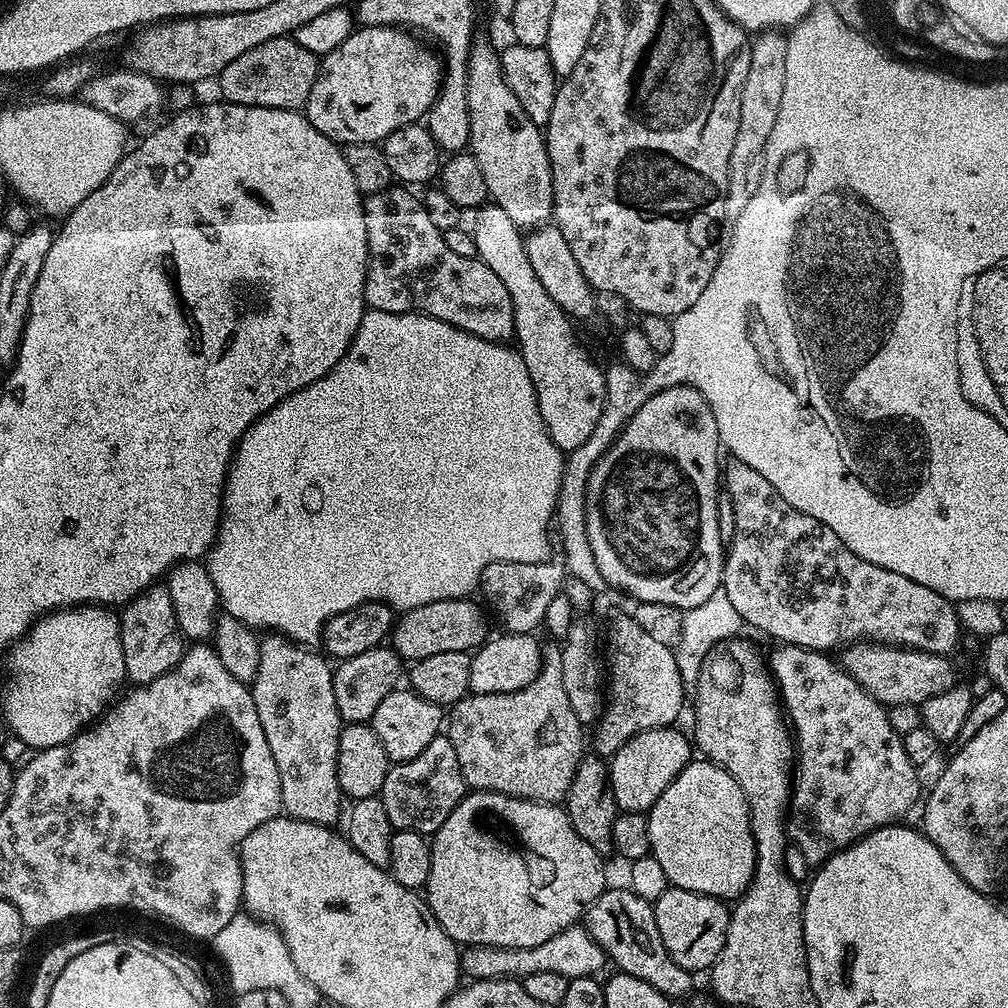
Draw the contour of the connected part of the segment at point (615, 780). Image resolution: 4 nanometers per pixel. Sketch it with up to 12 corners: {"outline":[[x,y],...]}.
{"outline":[[669,726],[611,756],[617,809],[647,813],[693,759]]}

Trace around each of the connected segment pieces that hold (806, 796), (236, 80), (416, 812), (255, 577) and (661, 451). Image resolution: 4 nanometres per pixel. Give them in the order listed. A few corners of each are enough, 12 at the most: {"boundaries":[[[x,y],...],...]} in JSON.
{"boundaries":[[[831,655],[766,663],[794,733],[788,839],[819,866],[921,799]],[[270,38],[222,70],[229,104],[303,109],[320,60]],[[441,734],[380,791],[401,832],[434,834],[466,794]],[[365,311],[251,424],[206,567],[305,646],[549,559],[515,347]],[[662,390],[588,479],[609,589],[681,610],[721,587],[722,445]]]}

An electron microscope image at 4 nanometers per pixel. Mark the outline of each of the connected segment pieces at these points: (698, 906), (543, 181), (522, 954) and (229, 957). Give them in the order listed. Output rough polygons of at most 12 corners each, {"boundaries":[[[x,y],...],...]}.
{"boundaries":[[[670,886],[654,901],[678,966],[711,969],[726,942],[725,901]],[[470,50],[470,151],[521,230],[552,220],[541,125],[500,52]],[[574,923],[533,948],[463,949],[472,980],[596,976],[602,946]],[[237,914],[218,930],[216,952],[231,987],[277,987],[293,971],[272,925]]]}

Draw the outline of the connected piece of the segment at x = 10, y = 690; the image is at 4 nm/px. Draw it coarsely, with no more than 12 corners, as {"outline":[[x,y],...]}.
{"outline":[[117,613],[40,617],[6,659],[4,720],[35,750],[126,680]]}

